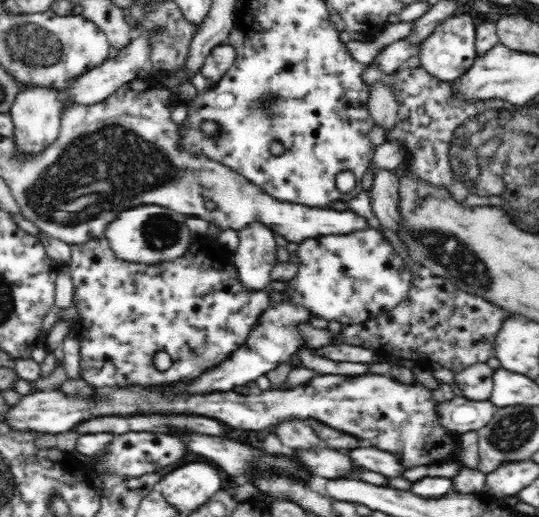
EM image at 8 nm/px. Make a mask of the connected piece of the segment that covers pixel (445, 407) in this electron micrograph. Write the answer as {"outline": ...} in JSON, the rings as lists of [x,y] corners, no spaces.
{"outline":[[[455,396],[450,401],[441,401],[438,412],[442,415],[442,425],[459,435],[484,427],[494,417],[496,408],[490,399],[472,401]]]}

